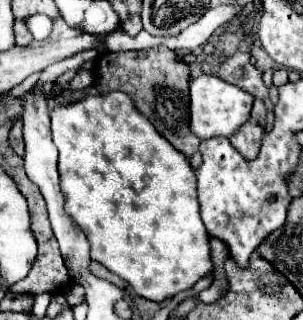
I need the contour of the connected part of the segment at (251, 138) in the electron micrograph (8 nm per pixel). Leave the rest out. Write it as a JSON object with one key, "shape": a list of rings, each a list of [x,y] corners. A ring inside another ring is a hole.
{"shape":[[[245,122],[229,140],[239,150],[239,154],[243,154],[247,160],[253,160],[259,152],[261,134],[263,134],[263,128],[259,124]]]}

